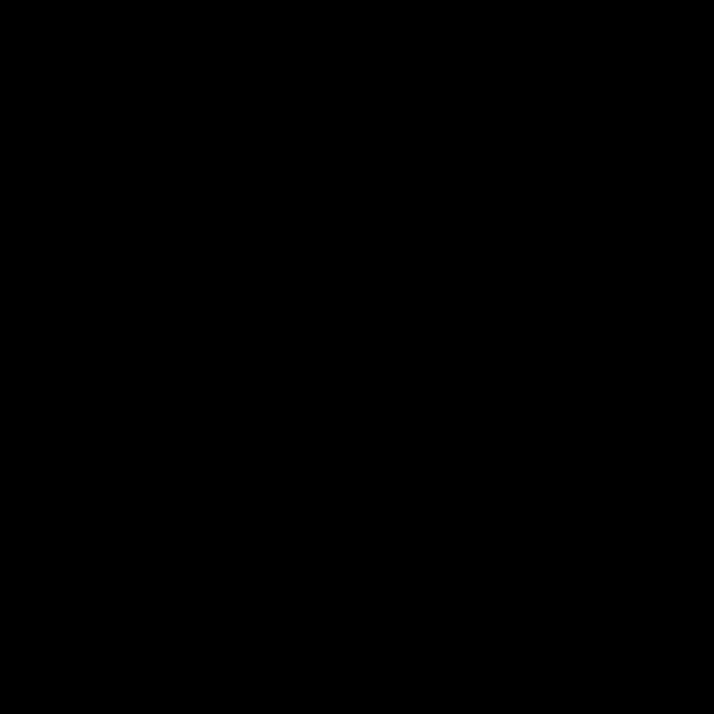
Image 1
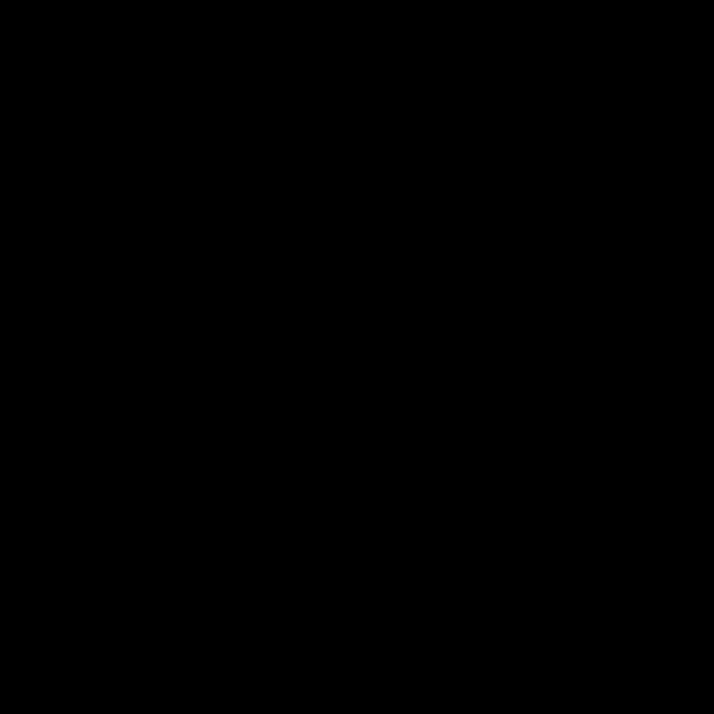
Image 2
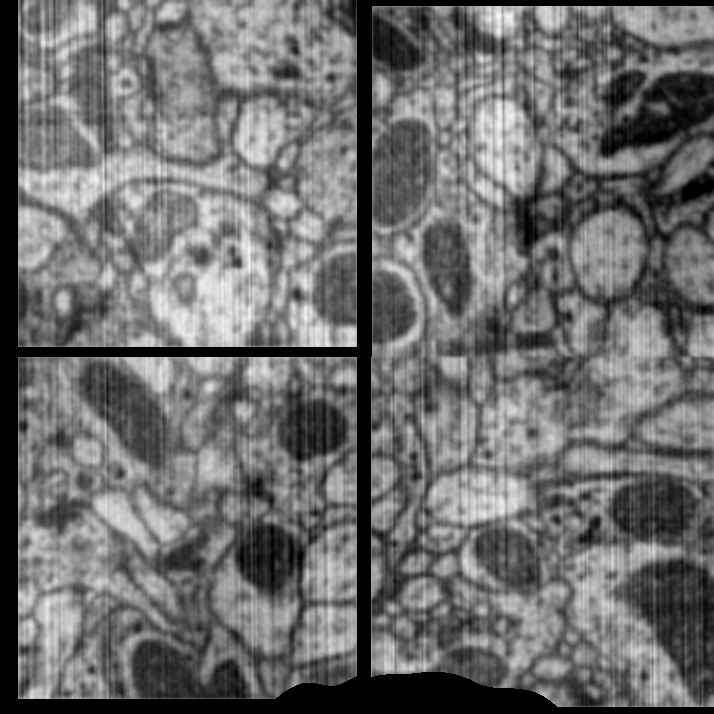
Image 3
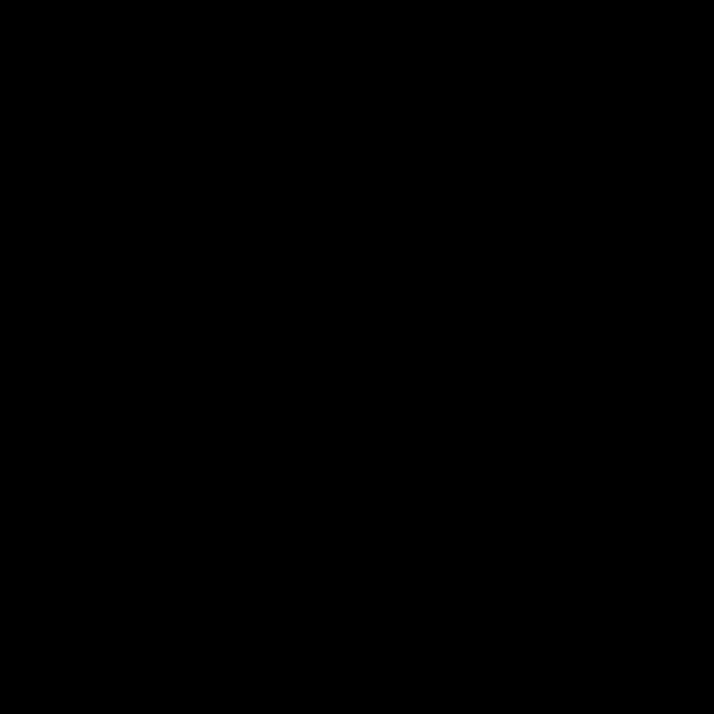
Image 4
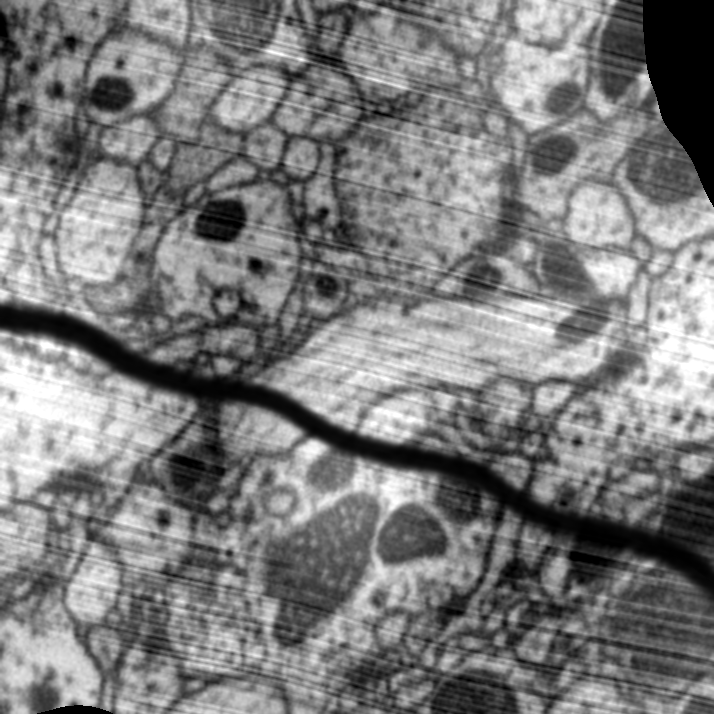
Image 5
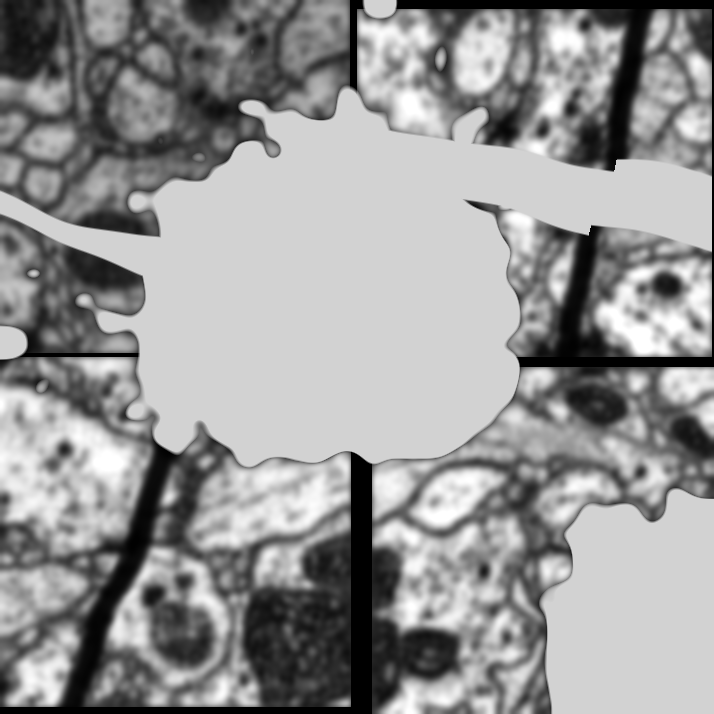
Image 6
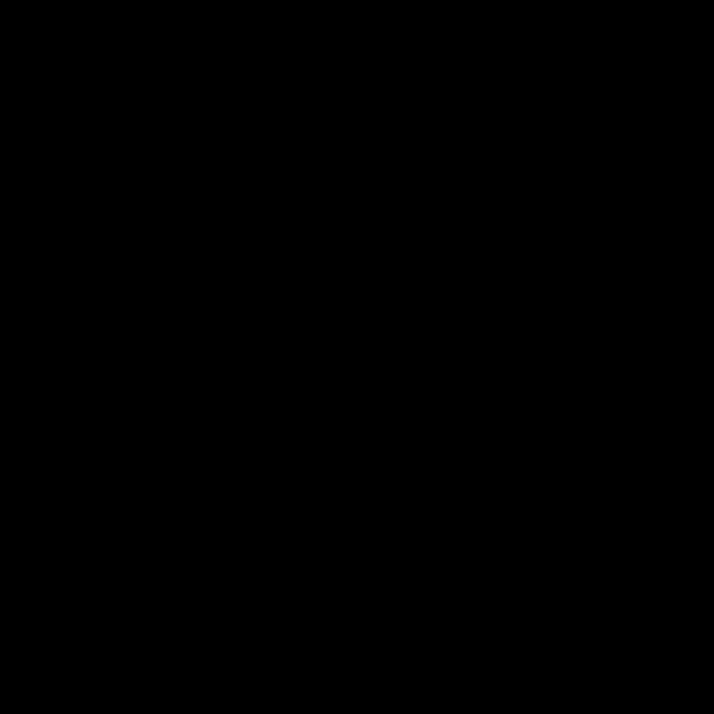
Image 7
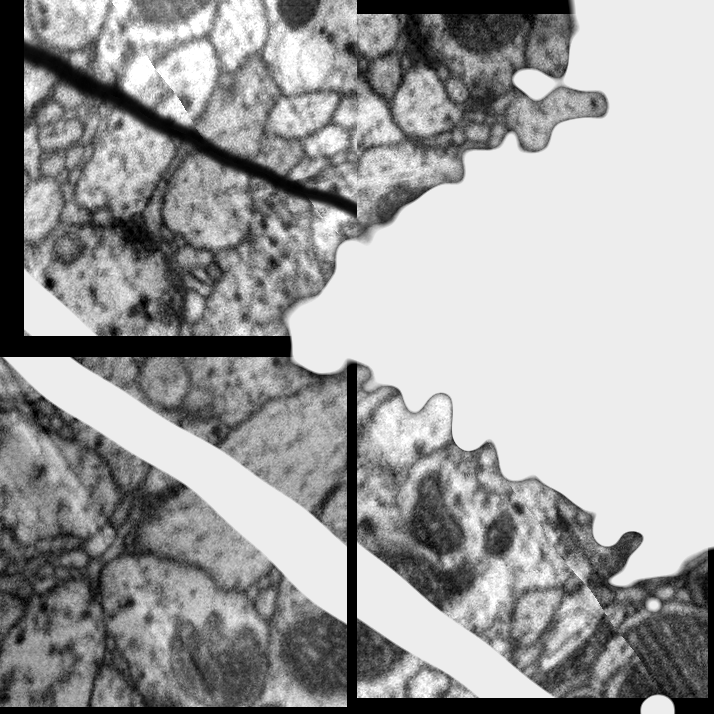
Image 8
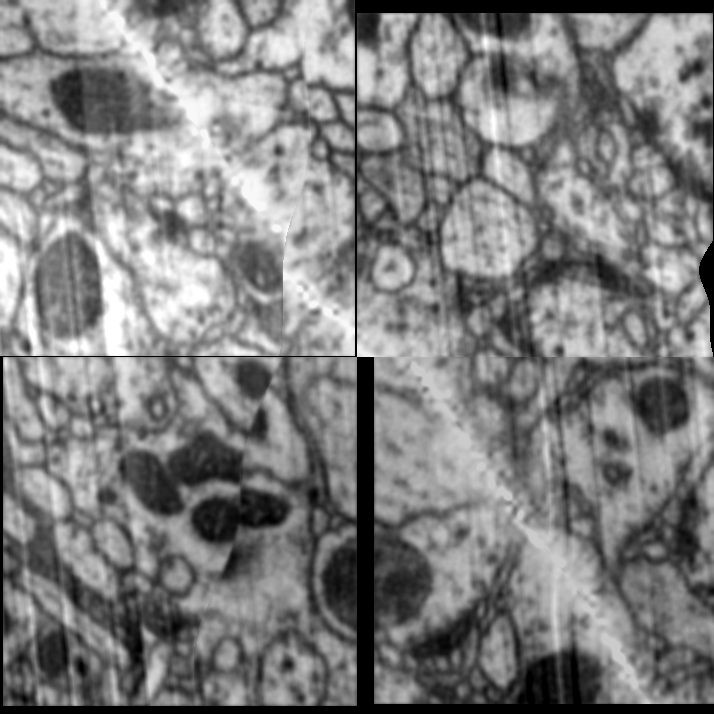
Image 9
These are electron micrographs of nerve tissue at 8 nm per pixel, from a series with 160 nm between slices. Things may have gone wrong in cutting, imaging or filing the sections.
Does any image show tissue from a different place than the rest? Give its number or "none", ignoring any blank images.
3

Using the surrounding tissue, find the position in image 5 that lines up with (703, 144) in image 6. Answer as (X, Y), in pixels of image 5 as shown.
(228, 137)

